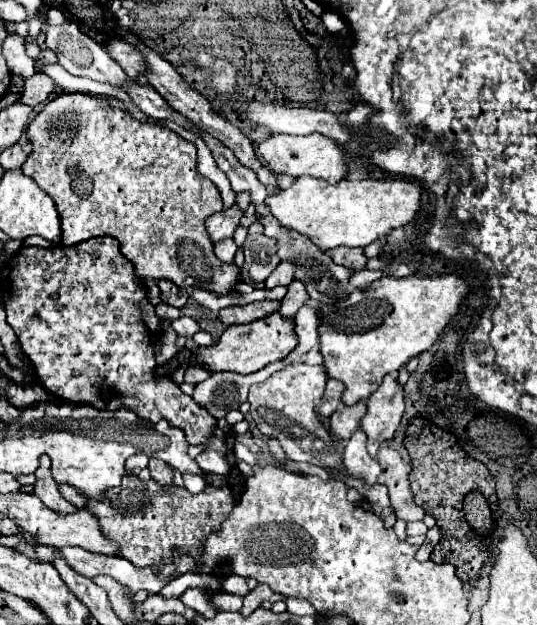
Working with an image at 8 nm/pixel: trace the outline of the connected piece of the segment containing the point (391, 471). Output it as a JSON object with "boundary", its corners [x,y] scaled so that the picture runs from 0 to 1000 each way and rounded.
{"boundary":[[[711,712],[704,722],[704,741],[711,744],[711,757],[704,763],[704,773],[723,779],[726,789],[726,802],[734,811],[734,821],[741,830],[752,834],[782,834],[790,830],[790,814],[782,814],[771,805],[771,792],[764,786],[764,770],[760,770],[760,757],[767,750],[767,744],[752,741],[745,725],[723,712]]]}

